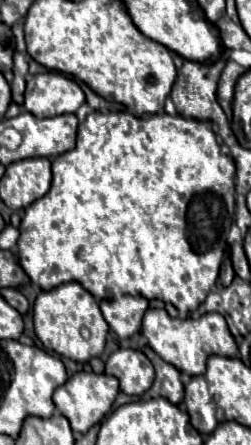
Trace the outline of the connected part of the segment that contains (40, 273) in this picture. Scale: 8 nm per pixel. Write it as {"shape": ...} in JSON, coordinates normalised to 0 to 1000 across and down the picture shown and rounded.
{"shape":[[[363,252],[323,279],[307,297],[307,328],[259,346],[211,355],[211,409],[203,427],[139,449],[84,494],[84,530],[68,539],[76,593],[124,634],[155,638],[171,652],[203,652],[259,634],[331,638],[386,674],[442,674],[482,661],[578,665],[594,674],[633,670],[649,679],[681,679],[705,688],[721,706],[769,701],[825,665],[825,656],[865,638],[873,598],[888,589],[904,526],[936,485],[936,364],[912,346],[880,342],[865,306],[849,297],[841,274],[801,274],[737,261],[673,261],[673,256],[570,256],[538,261],[530,252]]]}

